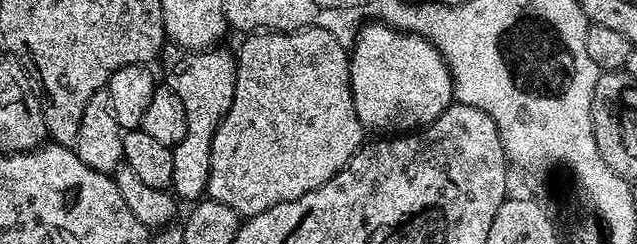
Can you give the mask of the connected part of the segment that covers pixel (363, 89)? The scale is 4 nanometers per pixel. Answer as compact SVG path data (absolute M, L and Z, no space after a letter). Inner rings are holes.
M369 22L358 32L355 43L351 48L349 58L349 77L351 78L351 92L353 101L355 102L355 114L359 118L362 129L378 128L381 134L405 134L410 130L420 130L425 125L435 122L435 118L439 118L439 114L443 114L443 110L447 110L450 104L454 103L453 99L453 75L449 73L449 68L445 64L444 58L439 54L439 50L430 40L424 40L422 36L416 36L410 32L400 32L394 28L380 22Z

